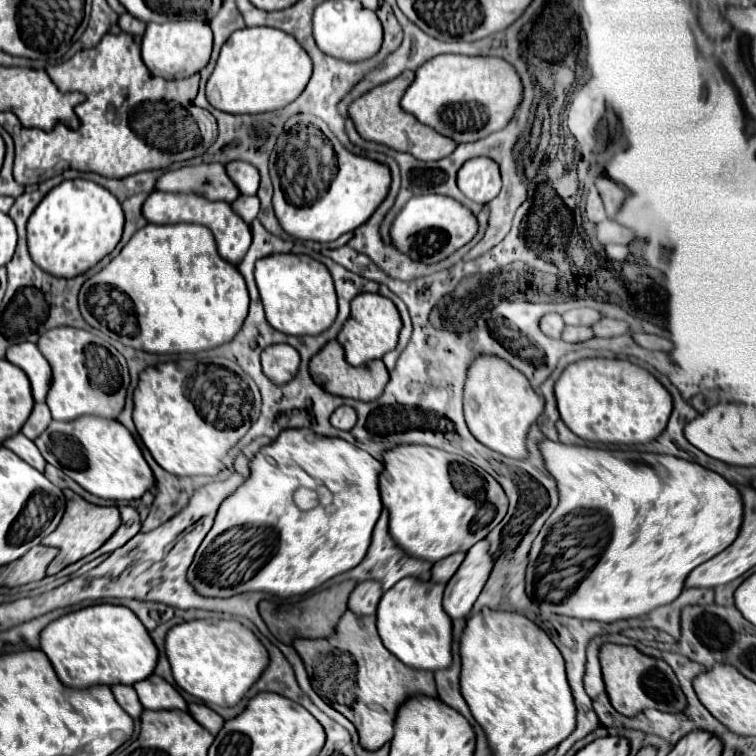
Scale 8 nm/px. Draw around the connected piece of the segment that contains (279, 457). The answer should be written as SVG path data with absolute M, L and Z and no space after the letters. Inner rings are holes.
M291 428L291 430L283 430L275 440L273 444L269 446L263 446L255 458L249 462L249 478L233 492L233 496L225 498L217 510L217 516L215 516L215 522L213 522L213 528L209 530L209 534L205 536L205 540L201 542L197 554L195 554L195 560L193 564L189 566L189 572L187 572L187 580L191 582L191 586L203 594L203 596L219 596L219 598L229 598L229 596L235 596L235 594L241 594L241 592L249 592L249 590L263 590L263 592L271 592L271 594L277 594L281 598L289 598L289 596L297 596L297 594L307 594L311 592L313 588L319 588L323 582L327 582L329 578L341 574L341 572L347 572L351 568L355 568L367 554L367 548L371 544L371 532L373 532L373 526L381 514L381 496L379 496L379 486L377 486L377 478L379 478L379 472L381 472L383 464L375 458L371 458L365 450L361 450L359 446L355 444L349 444L341 438L327 438L327 436L321 436L321 434L315 434L313 430L307 430L307 428ZM299 486L307 486L311 490L317 492L319 496L319 504L317 508L309 510L309 512L301 512L295 504L293 504L293 492L299 488ZM235 526L247 526L247 542L215 542L217 536L221 536L223 532L235 528Z

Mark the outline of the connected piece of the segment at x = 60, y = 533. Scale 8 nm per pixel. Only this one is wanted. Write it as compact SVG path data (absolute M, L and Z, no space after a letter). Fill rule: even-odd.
M65 488L63 490L65 494L65 500L67 500L67 508L65 508L65 514L57 526L57 530L49 536L45 536L41 540L41 544L45 546L55 546L59 548L59 554L57 558L49 564L47 568L47 574L57 574L61 572L65 566L89 556L91 552L95 552L97 548L101 548L111 536L113 532L119 528L121 524L121 518L119 518L119 510L117 506L95 506L95 504L89 504L87 500L83 500L81 496L77 496L73 490Z

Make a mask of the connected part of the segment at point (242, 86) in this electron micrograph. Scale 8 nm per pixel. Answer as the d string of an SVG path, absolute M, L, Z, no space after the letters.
M243 28L223 44L217 66L207 80L207 100L213 108L231 114L261 114L285 108L307 86L313 72L301 44L277 28Z

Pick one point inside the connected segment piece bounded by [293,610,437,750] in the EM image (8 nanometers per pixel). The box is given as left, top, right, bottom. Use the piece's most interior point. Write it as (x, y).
(351, 669)

